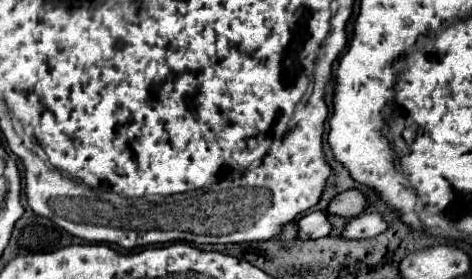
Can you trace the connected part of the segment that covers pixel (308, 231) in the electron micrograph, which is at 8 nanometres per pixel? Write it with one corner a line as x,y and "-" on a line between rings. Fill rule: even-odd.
309,213
299,219
297,223
297,237
299,239
319,239
329,235
331,223
327,221
327,213

